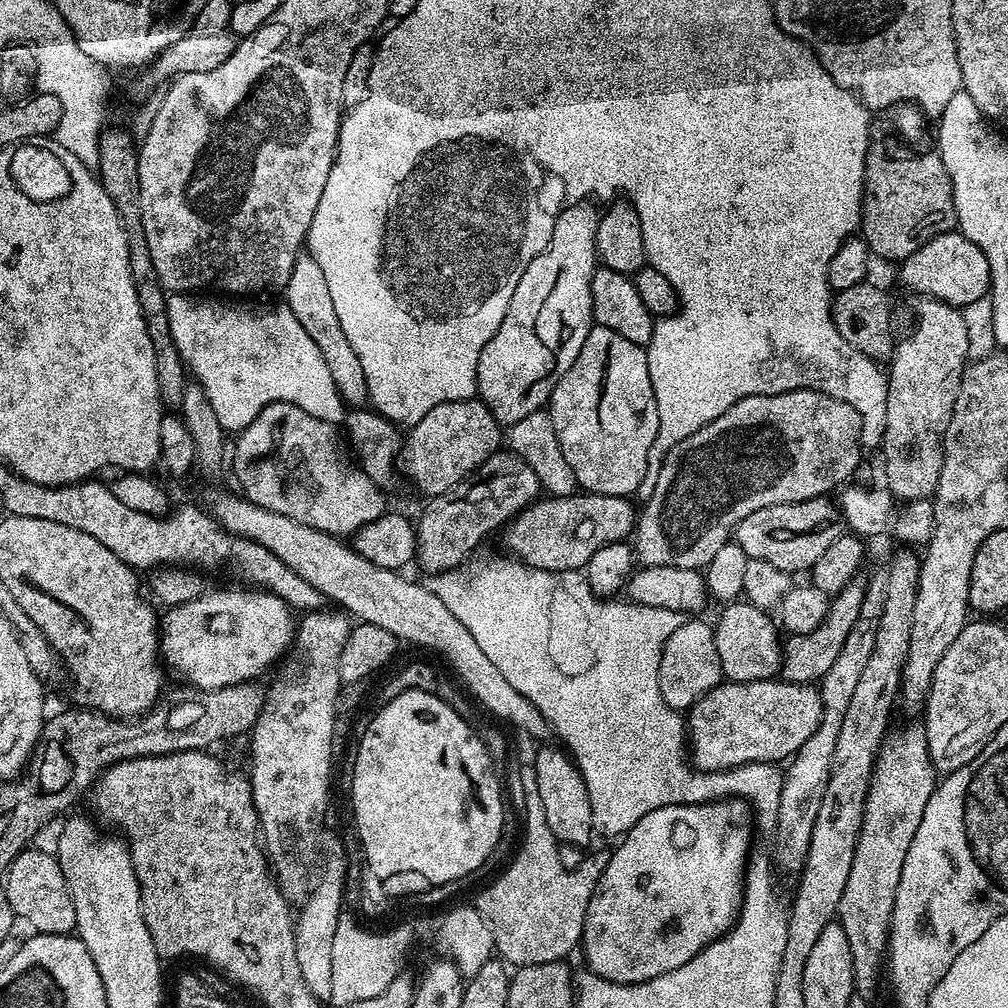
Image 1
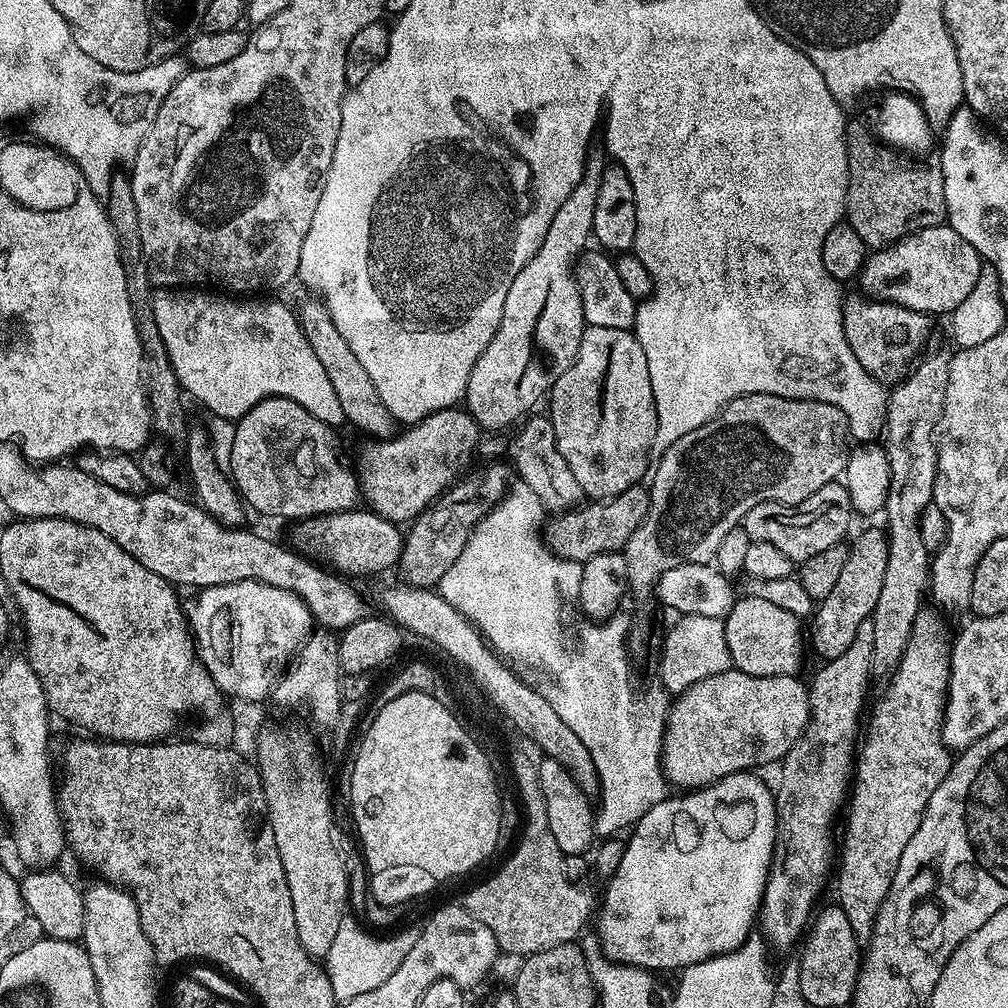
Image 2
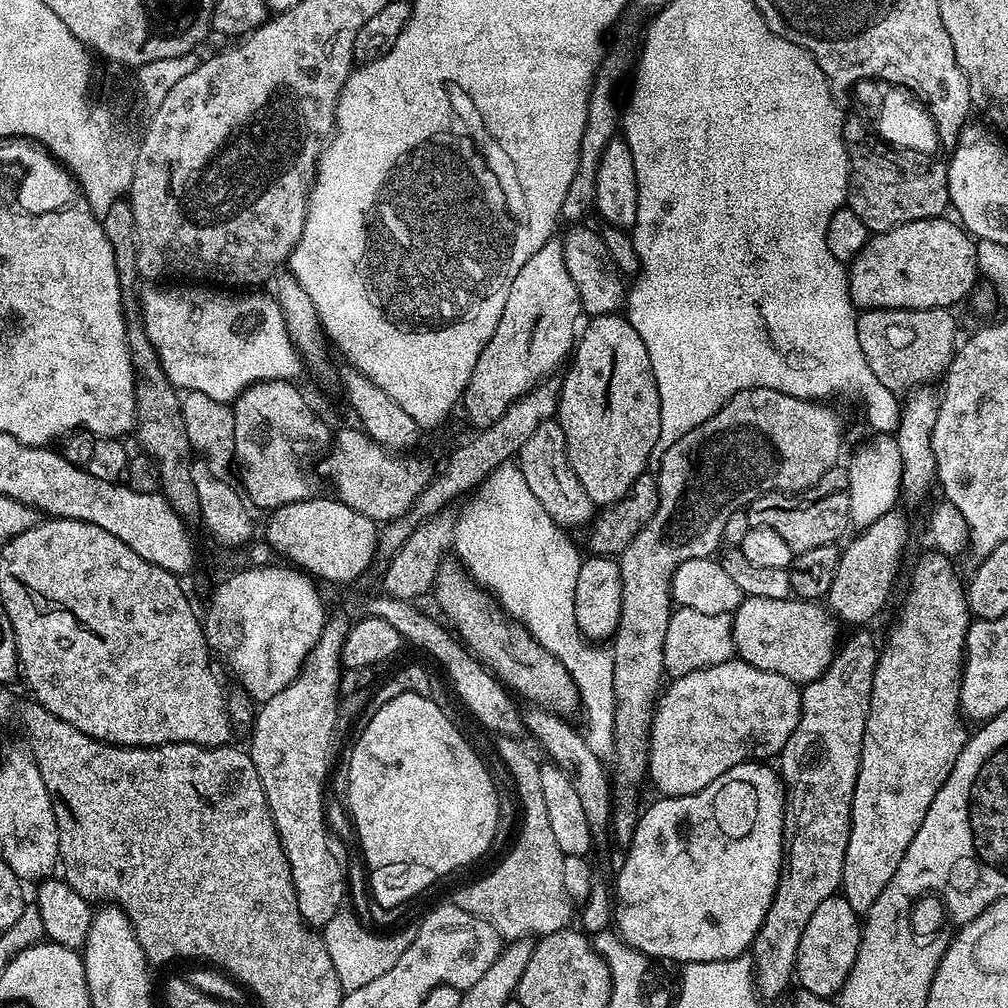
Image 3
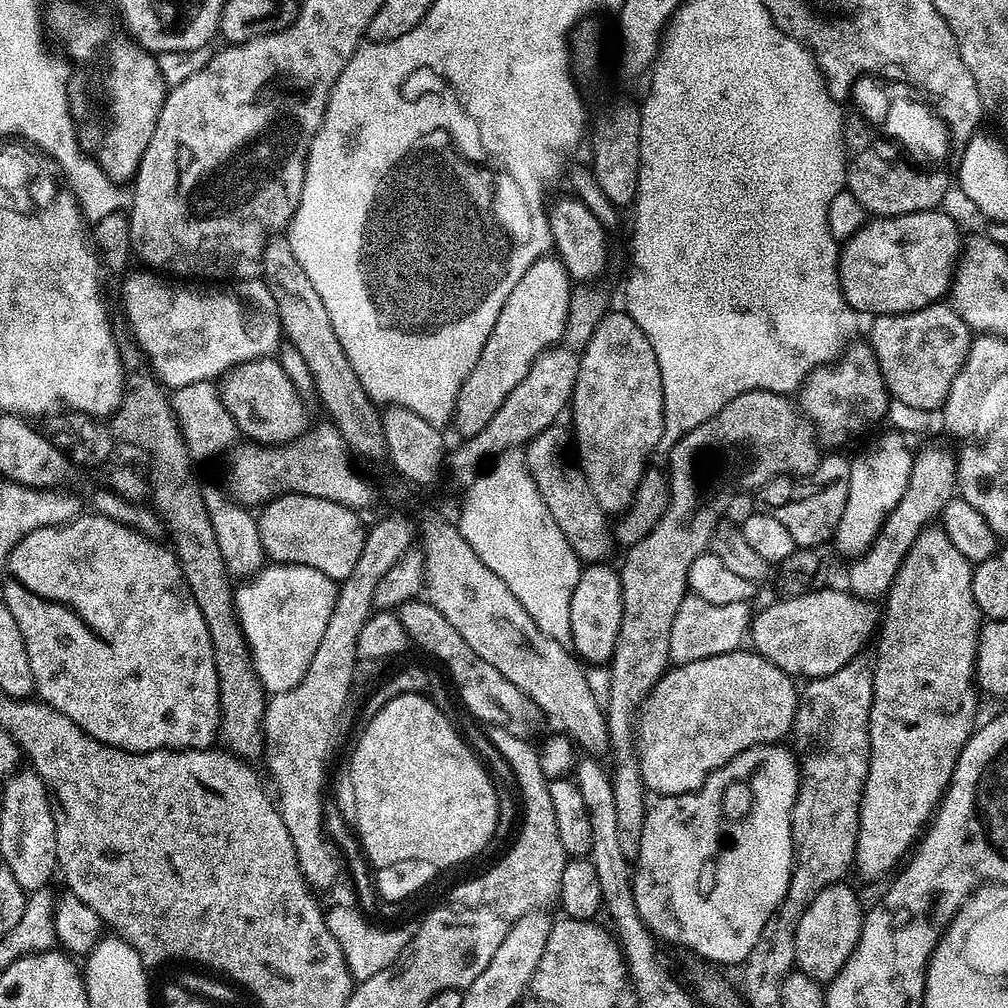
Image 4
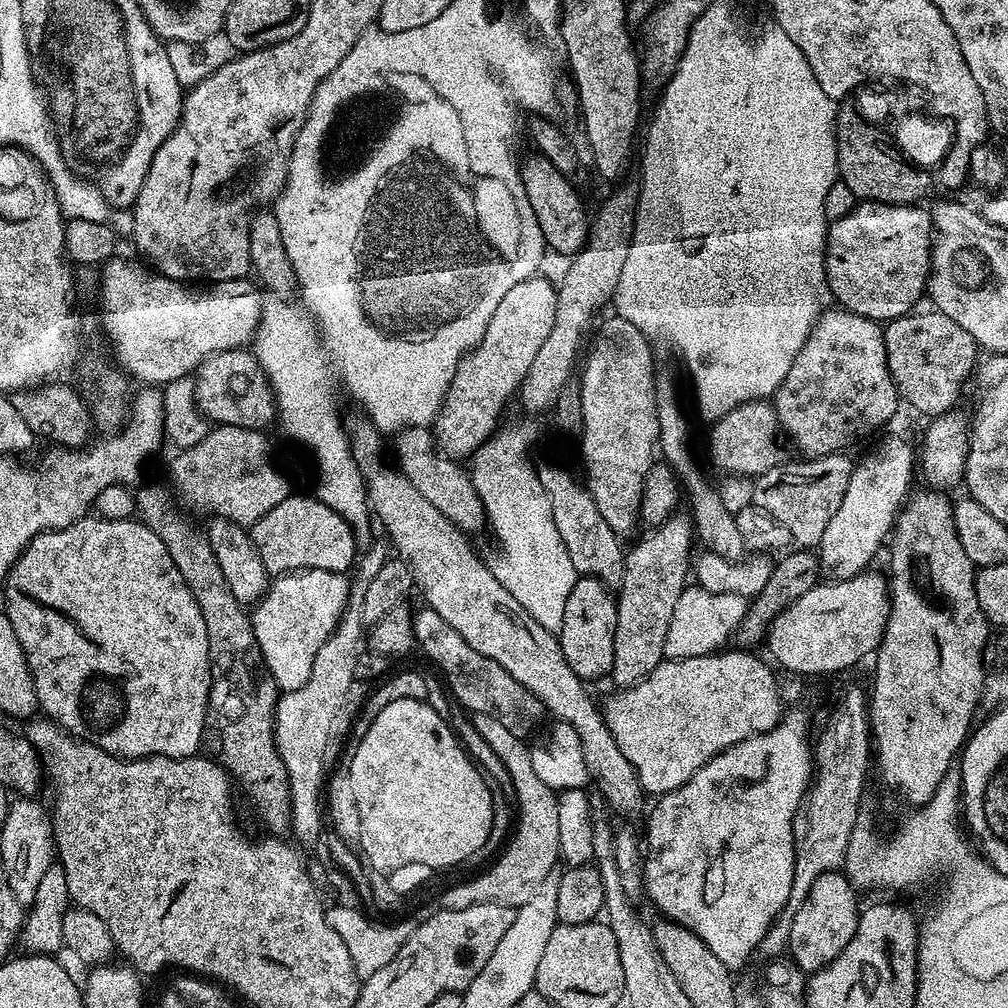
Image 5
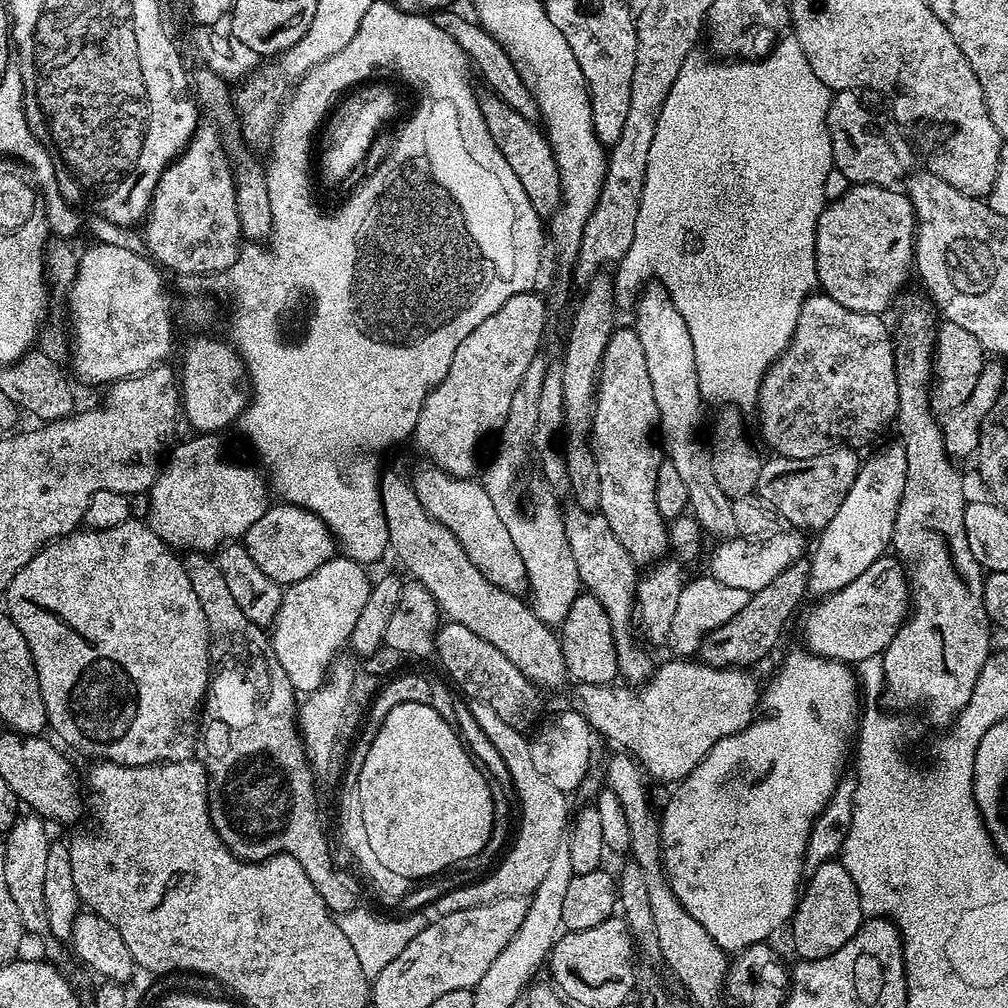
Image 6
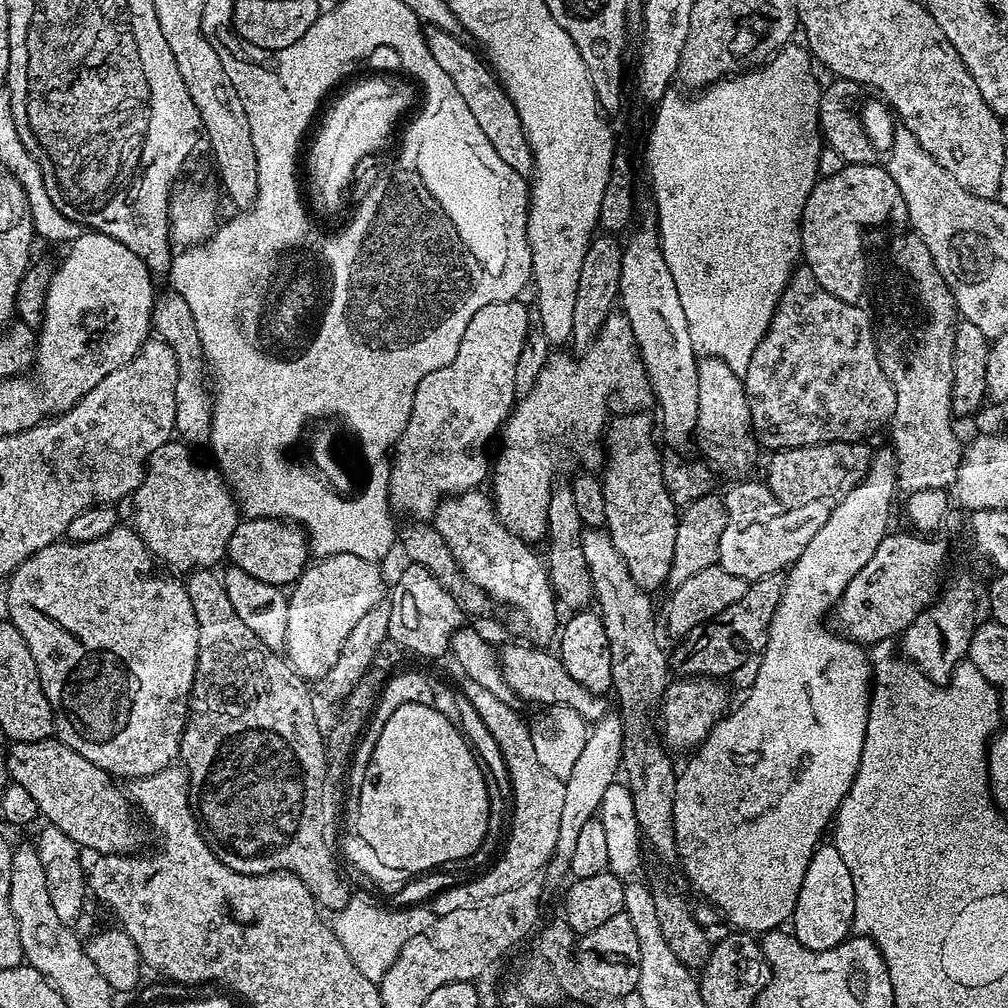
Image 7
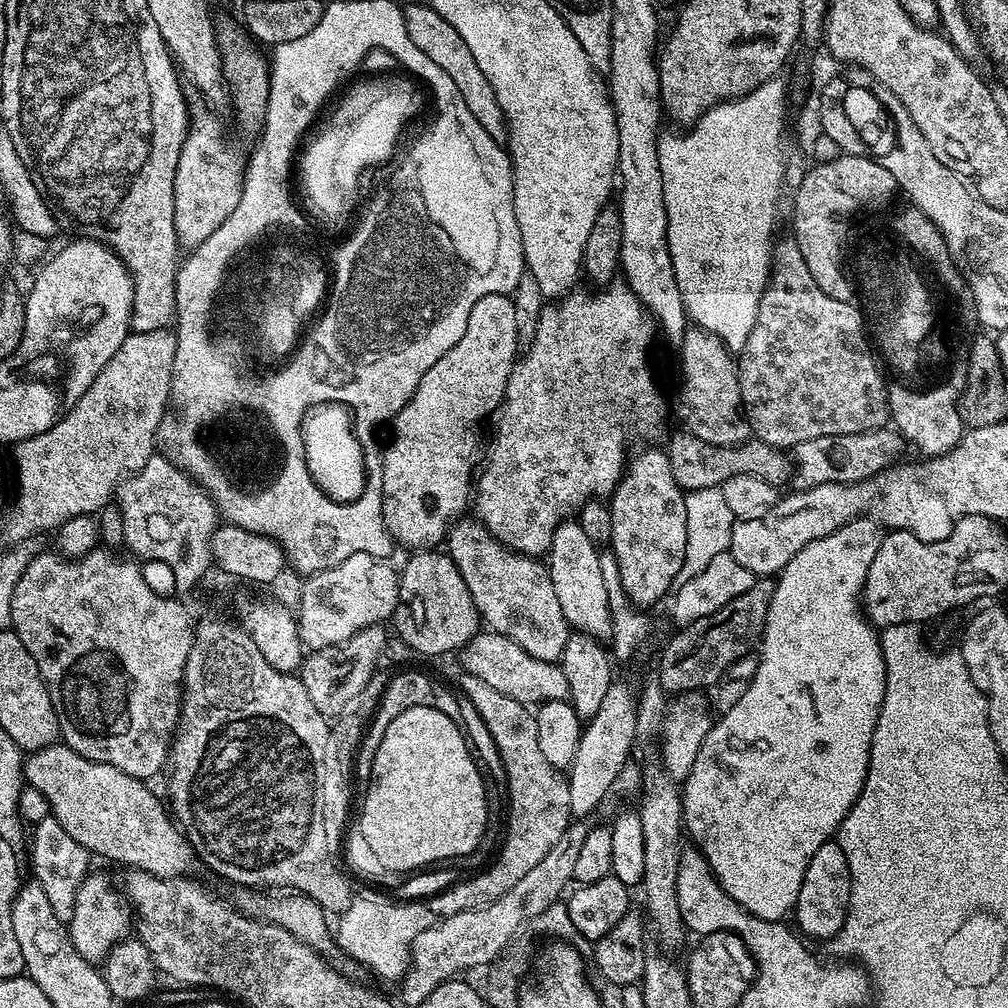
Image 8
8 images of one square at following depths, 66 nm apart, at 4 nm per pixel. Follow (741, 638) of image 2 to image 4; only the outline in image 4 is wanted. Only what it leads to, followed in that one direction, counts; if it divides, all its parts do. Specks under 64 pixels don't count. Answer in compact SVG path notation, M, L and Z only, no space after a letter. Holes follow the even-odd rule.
M825 586L815 589L801 596L788 596L780 598L777 604L768 604L761 612L753 615L750 625L750 644L761 658L770 661L778 670L782 670L788 676L801 678L805 681L817 680L823 676L834 674L834 670L842 670L846 662L861 655L864 647L877 635L878 632L878 608L875 603L853 596L847 590Z

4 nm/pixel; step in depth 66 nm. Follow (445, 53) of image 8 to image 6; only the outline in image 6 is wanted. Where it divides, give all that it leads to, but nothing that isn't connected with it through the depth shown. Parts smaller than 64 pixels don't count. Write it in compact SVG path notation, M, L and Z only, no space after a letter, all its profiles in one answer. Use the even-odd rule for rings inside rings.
M491 90L485 93L485 96L479 97L480 113L486 122L486 130L490 130L490 138L494 138L494 146L502 150L502 158L506 158L518 182L522 182L522 190L526 190L526 198L530 198L537 215L541 218L551 217L558 203L558 177L556 159L548 145L547 137L533 121L522 118L522 114L513 110L501 96Z

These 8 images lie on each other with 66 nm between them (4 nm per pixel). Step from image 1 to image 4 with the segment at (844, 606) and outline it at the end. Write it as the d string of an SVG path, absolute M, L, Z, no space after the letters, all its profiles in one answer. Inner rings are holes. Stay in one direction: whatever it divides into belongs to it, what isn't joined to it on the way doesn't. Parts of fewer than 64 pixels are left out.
M932 444L921 452L917 451L912 458L906 494L902 494L898 506L894 506L894 510L880 527L880 533L876 535L874 543L849 563L852 565L848 568L847 591L869 602L875 601L875 596L887 597L888 588L894 582L914 538L918 538L922 529L933 523L934 516L939 517L943 513L946 502L950 502L957 492L956 452L943 448L940 444Z

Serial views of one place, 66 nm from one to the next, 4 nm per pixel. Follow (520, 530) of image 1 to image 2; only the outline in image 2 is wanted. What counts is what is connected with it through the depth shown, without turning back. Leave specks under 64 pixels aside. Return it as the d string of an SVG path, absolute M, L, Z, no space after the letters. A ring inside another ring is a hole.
M635 484L630 486L630 490L622 490L622 494L609 500L588 502L583 507L577 506L568 509L567 512L553 515L551 517L552 525L550 525L550 520L547 527L543 529L542 536L550 545L550 550L555 556L560 556L563 560L583 562L594 558L594 554L623 552L626 542L630 542L634 530L638 530L638 526L642 526L649 510L648 488Z

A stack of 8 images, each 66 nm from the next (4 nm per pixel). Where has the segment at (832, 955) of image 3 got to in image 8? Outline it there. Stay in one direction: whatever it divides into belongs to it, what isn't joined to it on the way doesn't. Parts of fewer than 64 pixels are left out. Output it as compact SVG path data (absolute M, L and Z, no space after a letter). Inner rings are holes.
M829 842L818 846L814 858L810 858L810 866L806 866L806 874L802 878L802 890L798 890L794 909L797 924L795 927L797 929L800 927L799 931L805 937L808 935L816 940L831 941L846 922L851 885L850 866L846 862L846 854L842 854L839 843Z

